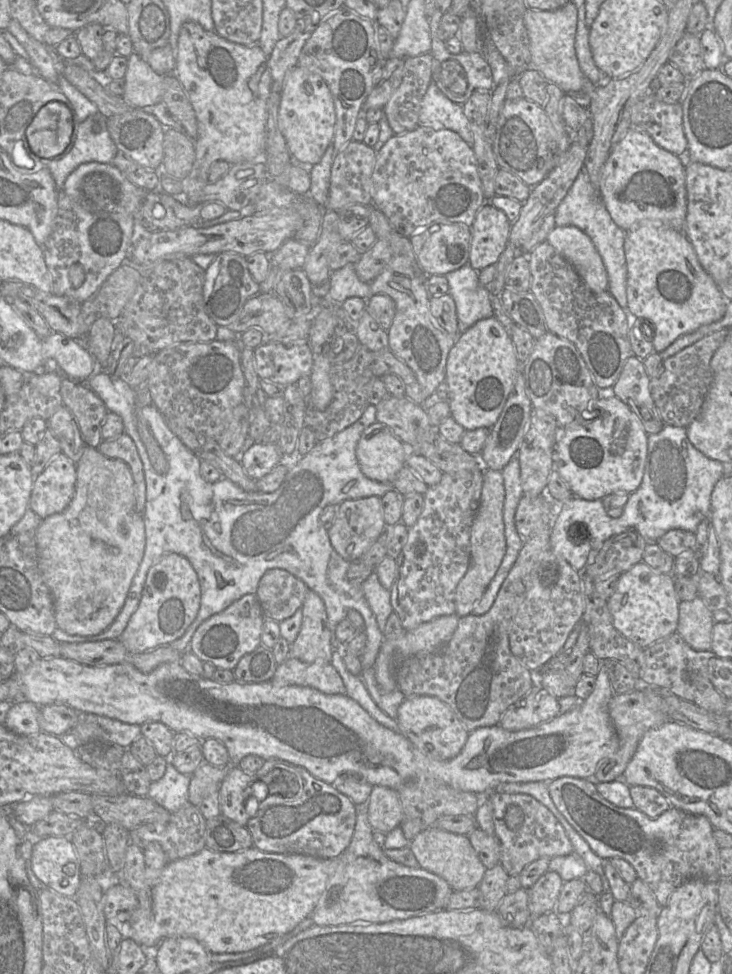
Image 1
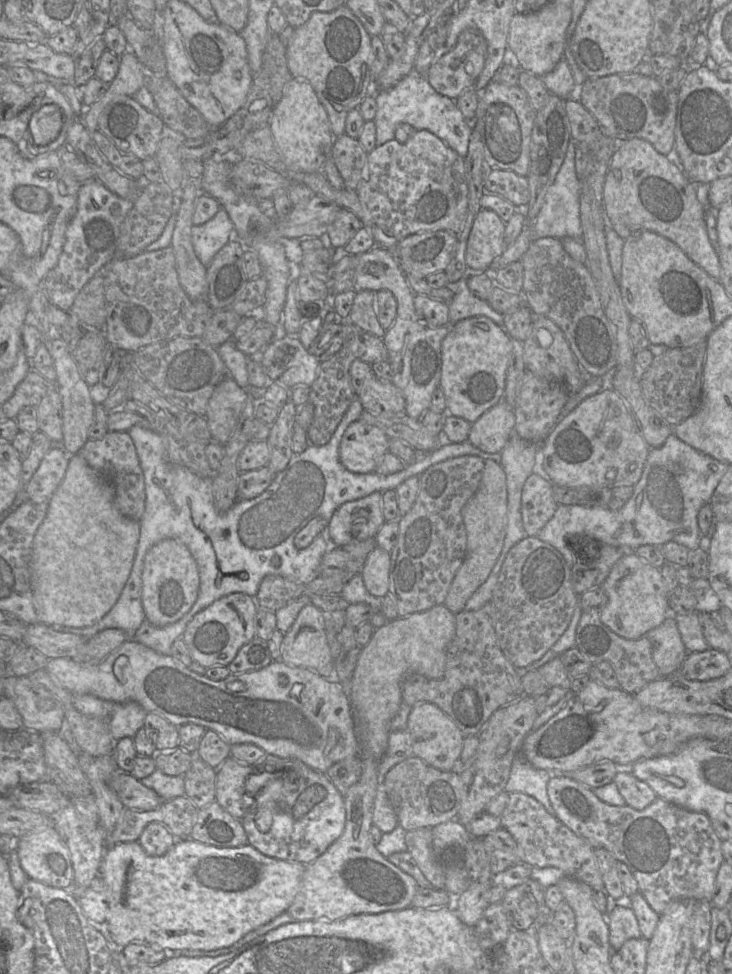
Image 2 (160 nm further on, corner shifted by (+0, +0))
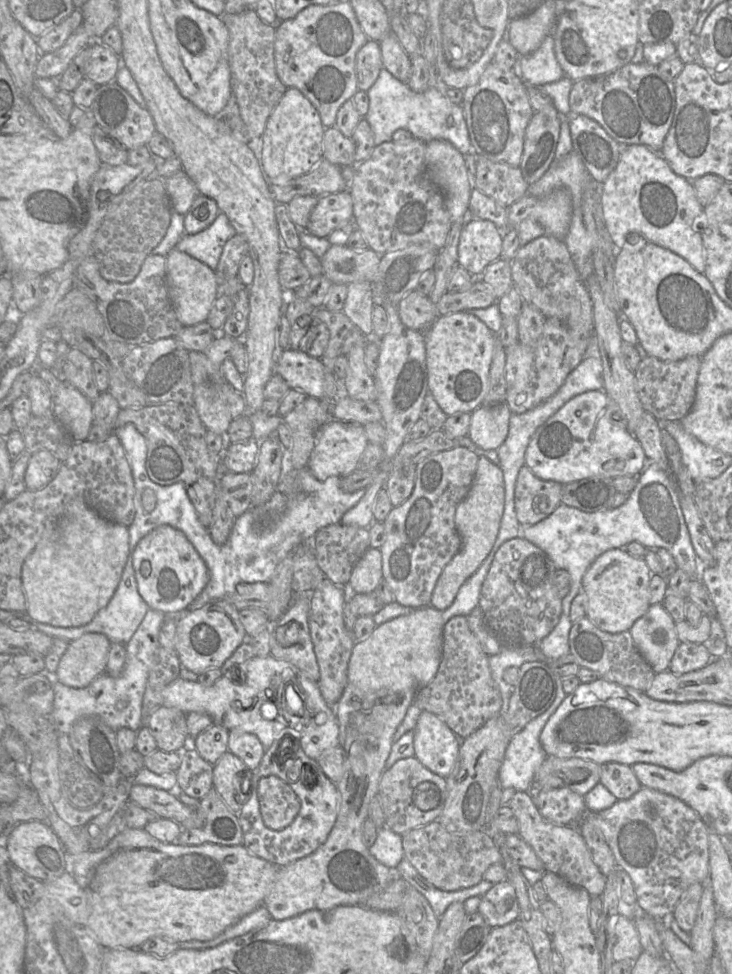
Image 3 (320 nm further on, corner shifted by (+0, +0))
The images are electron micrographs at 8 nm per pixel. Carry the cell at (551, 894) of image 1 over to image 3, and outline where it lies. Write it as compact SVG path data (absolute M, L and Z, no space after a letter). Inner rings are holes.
M507 880L495 884L481 897L478 913L492 929L516 921L519 905L513 885Z

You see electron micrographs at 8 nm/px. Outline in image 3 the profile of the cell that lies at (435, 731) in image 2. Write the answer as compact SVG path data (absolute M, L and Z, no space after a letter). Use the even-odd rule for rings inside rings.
M423 710L414 729L415 756L428 770L446 778L459 753L459 742L452 729L433 713Z

